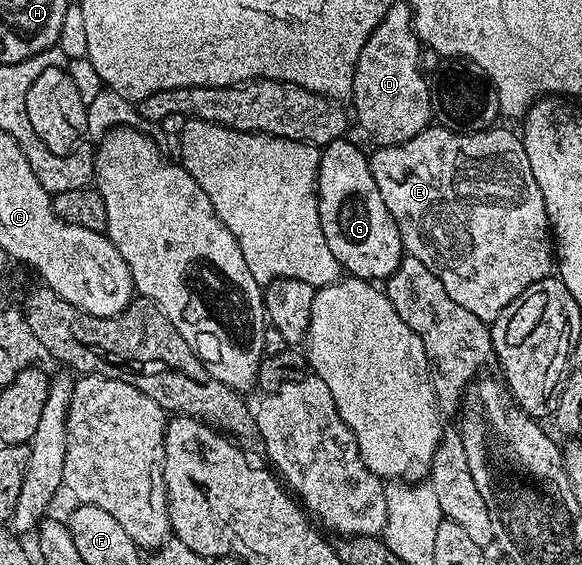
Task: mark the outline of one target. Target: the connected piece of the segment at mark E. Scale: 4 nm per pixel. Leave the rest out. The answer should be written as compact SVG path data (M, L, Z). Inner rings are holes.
M432 124L427 130L418 132L418 136L402 144L381 145L376 148L380 150L371 151L368 159L370 172L374 176L374 184L378 184L378 192L382 192L382 200L386 200L386 208L390 208L390 216L394 216L394 224L398 224L398 232L404 241L405 251L411 257L422 260L422 264L426 264L426 268L430 268L430 272L434 272L434 276L442 280L454 304L462 304L466 312L474 312L478 320L489 324L495 322L497 316L511 302L520 298L522 292L530 288L530 284L538 284L538 280L549 277L554 270L554 239L546 216L542 188L538 188L538 180L534 180L534 172L530 172L530 160L526 160L526 148L521 135L500 129L479 130L477 134L460 134L457 130L447 130L445 126Z

